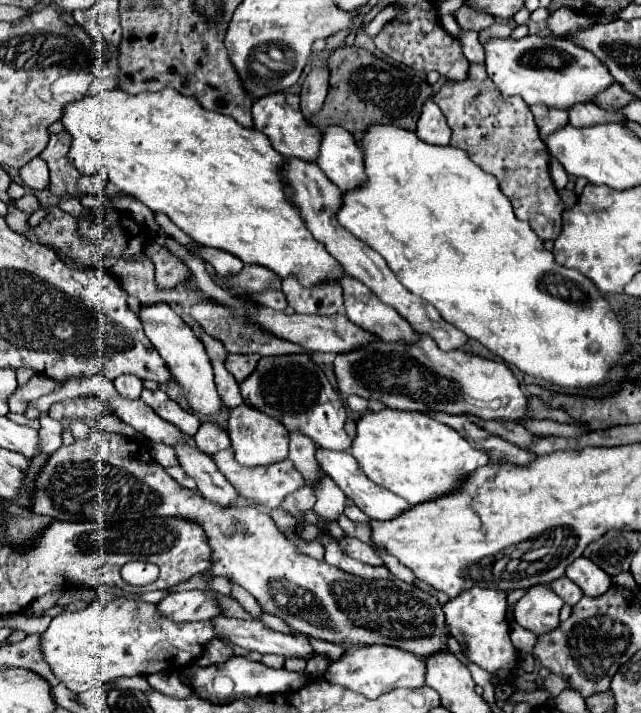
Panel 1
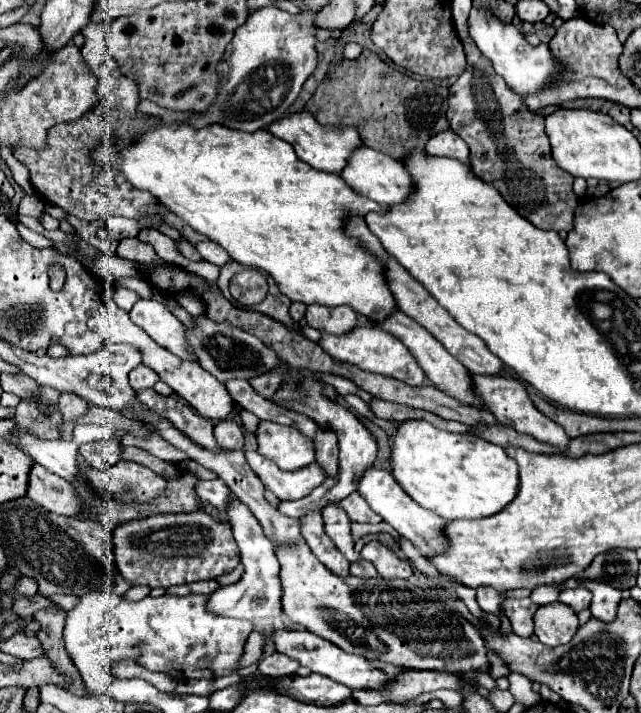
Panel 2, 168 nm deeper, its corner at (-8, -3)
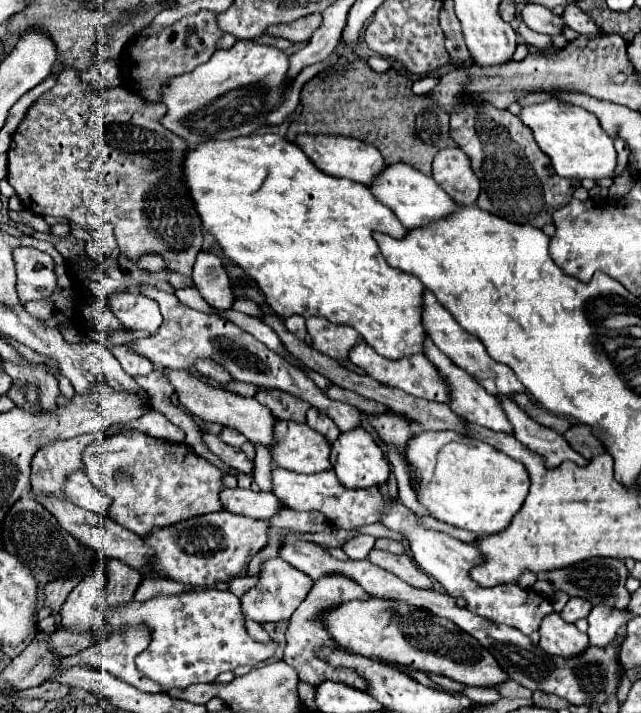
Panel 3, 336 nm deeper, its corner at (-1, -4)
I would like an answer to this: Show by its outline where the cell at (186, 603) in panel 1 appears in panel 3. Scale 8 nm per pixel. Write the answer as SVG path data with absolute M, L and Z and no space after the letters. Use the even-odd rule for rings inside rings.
M280 557L274 559L266 559L260 567L258 573L258 585L248 589L242 597L240 597L240 607L242 613L248 619L254 619L258 623L268 623L268 621L284 621L288 619L296 607L300 605L302 599L306 599L310 587L312 587L312 579L306 577L302 571L294 569L292 565L288 565L286 561L282 561Z

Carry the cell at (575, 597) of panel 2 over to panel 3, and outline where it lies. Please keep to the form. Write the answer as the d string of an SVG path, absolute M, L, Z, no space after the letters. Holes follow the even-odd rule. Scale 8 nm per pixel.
M570 597L568 603L564 605L564 609L560 611L562 619L568 621L568 623L574 623L576 619L582 619L582 617L588 617L592 609L592 603L586 601L584 597Z

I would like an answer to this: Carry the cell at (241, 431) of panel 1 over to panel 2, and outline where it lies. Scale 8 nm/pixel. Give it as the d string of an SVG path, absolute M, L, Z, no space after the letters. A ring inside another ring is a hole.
M263 420L257 430L257 442L257 452L283 470L299 470L315 462L313 440L301 436L297 428Z

